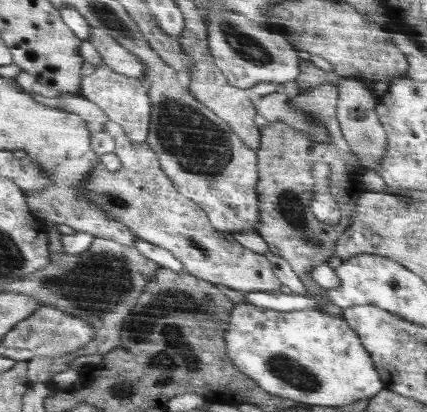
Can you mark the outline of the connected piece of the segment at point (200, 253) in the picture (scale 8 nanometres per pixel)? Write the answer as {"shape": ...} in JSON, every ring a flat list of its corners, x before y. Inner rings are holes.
{"shape":[[112,120,104,131,115,137,117,151,114,152,121,157,123,169,112,172,101,162,84,187,88,199,126,223,138,237,170,249,193,275,240,292,278,291,282,284,272,270,271,261,235,241,233,234,219,231,205,209,178,190,149,141,134,143,121,125]]}

